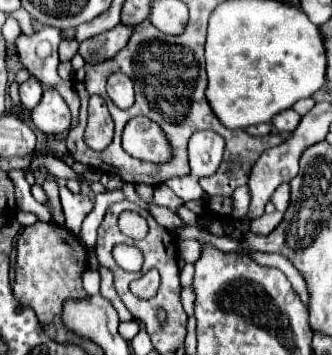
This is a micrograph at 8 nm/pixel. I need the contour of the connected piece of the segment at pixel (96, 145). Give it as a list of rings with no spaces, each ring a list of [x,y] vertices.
[[[101,96],[89,100],[89,122],[85,128],[85,142],[96,151],[104,150],[113,140],[114,122]]]

